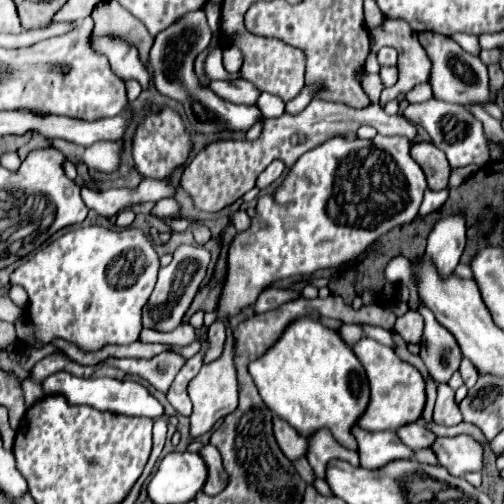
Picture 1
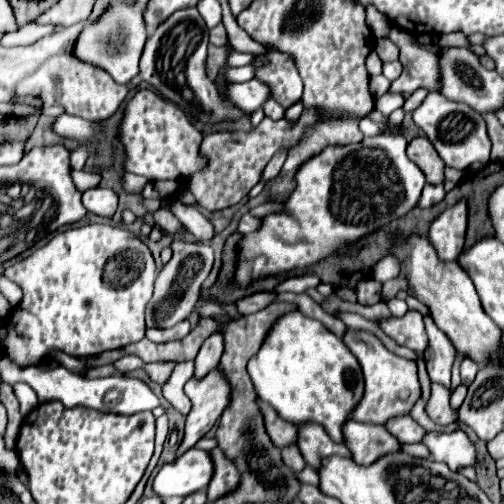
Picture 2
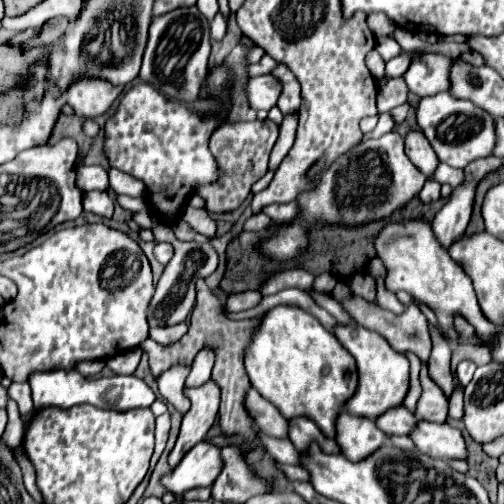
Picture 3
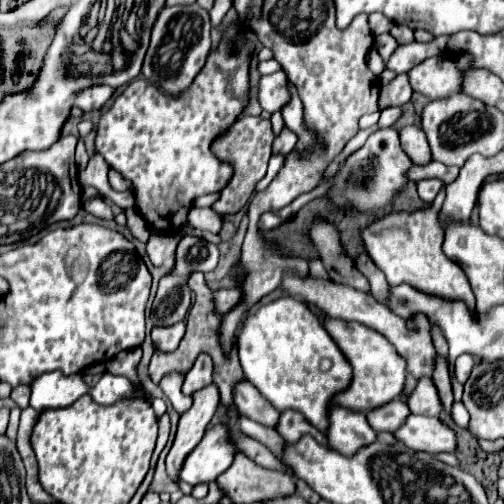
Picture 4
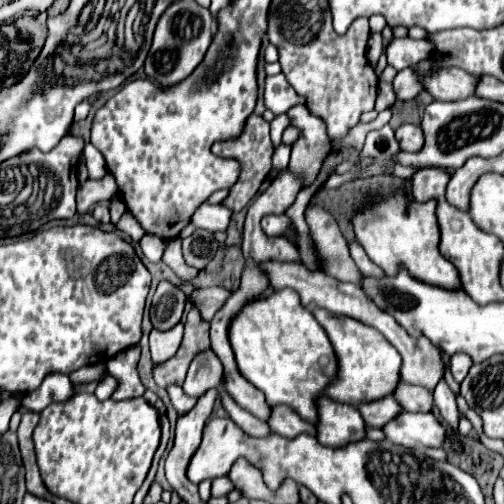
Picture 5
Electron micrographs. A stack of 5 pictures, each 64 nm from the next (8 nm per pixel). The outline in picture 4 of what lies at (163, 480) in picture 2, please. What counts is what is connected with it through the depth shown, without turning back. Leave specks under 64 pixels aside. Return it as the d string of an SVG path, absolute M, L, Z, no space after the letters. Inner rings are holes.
M222 424L212 430L206 430L200 444L188 454L184 466L178 472L178 482L190 486L214 482L230 464L236 452L234 444L228 442L230 430Z

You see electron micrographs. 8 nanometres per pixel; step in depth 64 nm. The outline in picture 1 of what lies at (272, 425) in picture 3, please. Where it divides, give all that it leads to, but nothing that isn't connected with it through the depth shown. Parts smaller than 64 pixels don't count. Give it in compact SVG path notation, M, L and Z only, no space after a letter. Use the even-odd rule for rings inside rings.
M274 420L274 436L288 460L300 460L308 456L308 440L294 432L294 428L284 420Z

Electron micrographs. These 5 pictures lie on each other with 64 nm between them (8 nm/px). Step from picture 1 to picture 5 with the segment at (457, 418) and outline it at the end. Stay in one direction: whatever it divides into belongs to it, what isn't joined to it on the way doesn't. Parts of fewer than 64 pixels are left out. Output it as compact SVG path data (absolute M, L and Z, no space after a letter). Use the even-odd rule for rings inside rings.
M402 382L400 388L396 388L394 396L408 412L432 412L434 408L434 394L424 386L412 386Z

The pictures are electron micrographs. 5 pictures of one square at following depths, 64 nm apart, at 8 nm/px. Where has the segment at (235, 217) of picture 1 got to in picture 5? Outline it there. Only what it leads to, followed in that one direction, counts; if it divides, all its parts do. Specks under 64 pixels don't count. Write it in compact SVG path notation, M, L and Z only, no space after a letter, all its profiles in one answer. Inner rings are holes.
M270 214L262 218L262 230L268 236L284 236L288 226L290 226L290 218L286 214Z

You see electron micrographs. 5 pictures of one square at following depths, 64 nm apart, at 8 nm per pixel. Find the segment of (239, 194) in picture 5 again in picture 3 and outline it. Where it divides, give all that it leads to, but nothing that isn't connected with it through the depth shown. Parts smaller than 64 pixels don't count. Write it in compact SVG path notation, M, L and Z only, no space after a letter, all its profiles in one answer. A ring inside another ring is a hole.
M254 120L254 122L238 122L238 124L224 124L220 126L208 142L208 148L218 164L218 178L212 184L202 184L196 188L194 194L198 194L206 202L208 212L230 212L236 210L246 196L250 194L250 186L258 182L266 174L270 152L278 140L280 126L266 120Z

